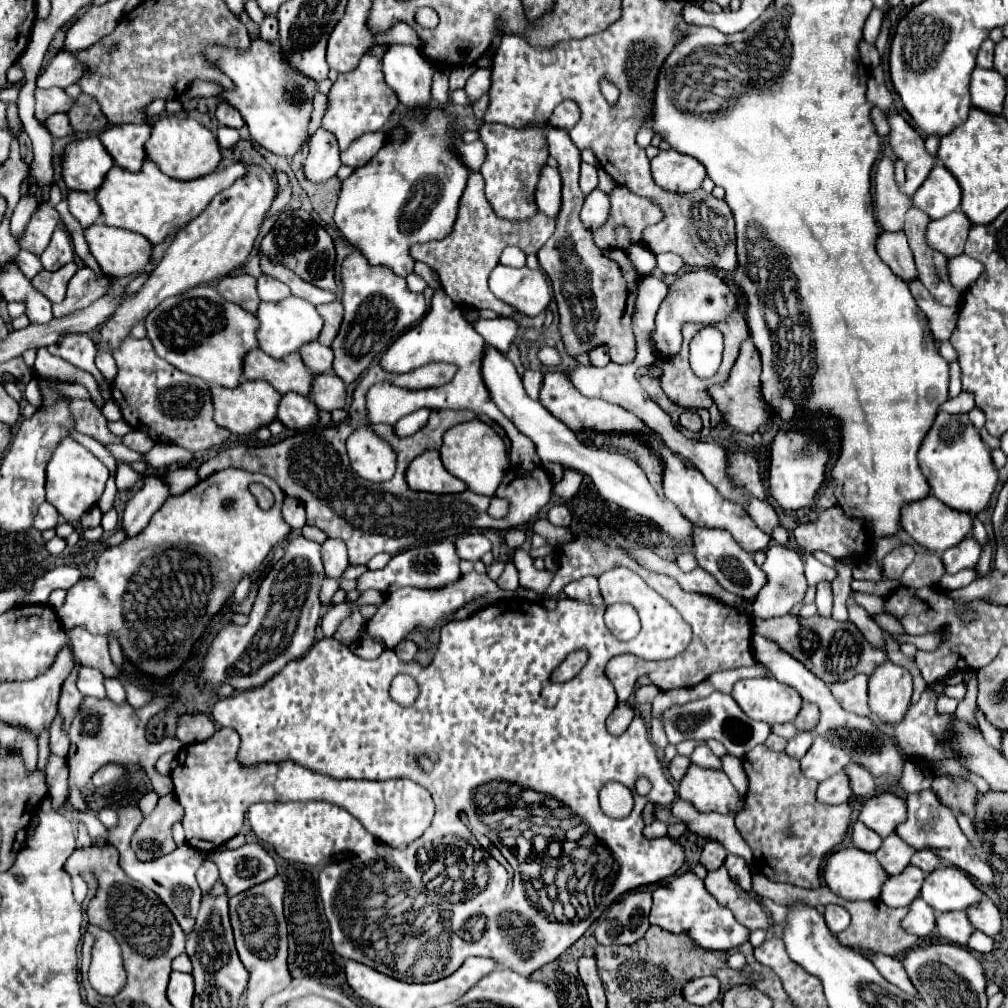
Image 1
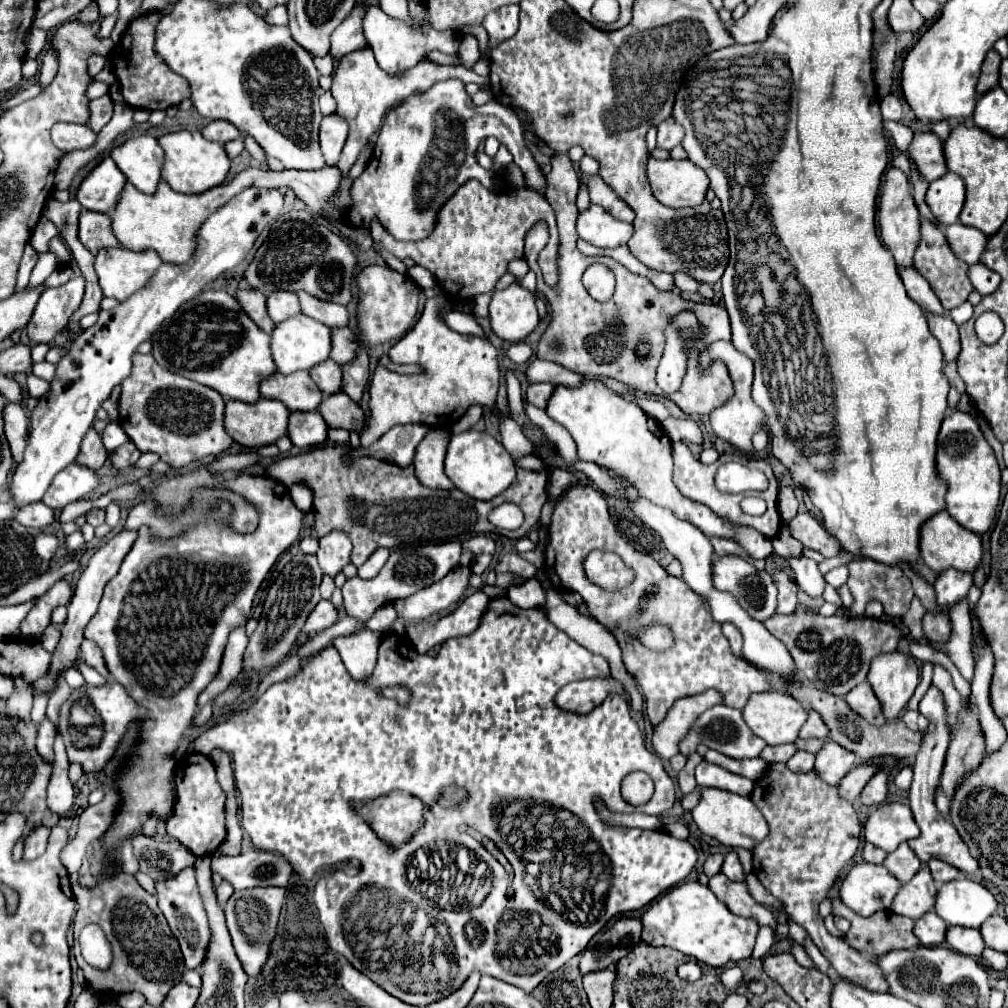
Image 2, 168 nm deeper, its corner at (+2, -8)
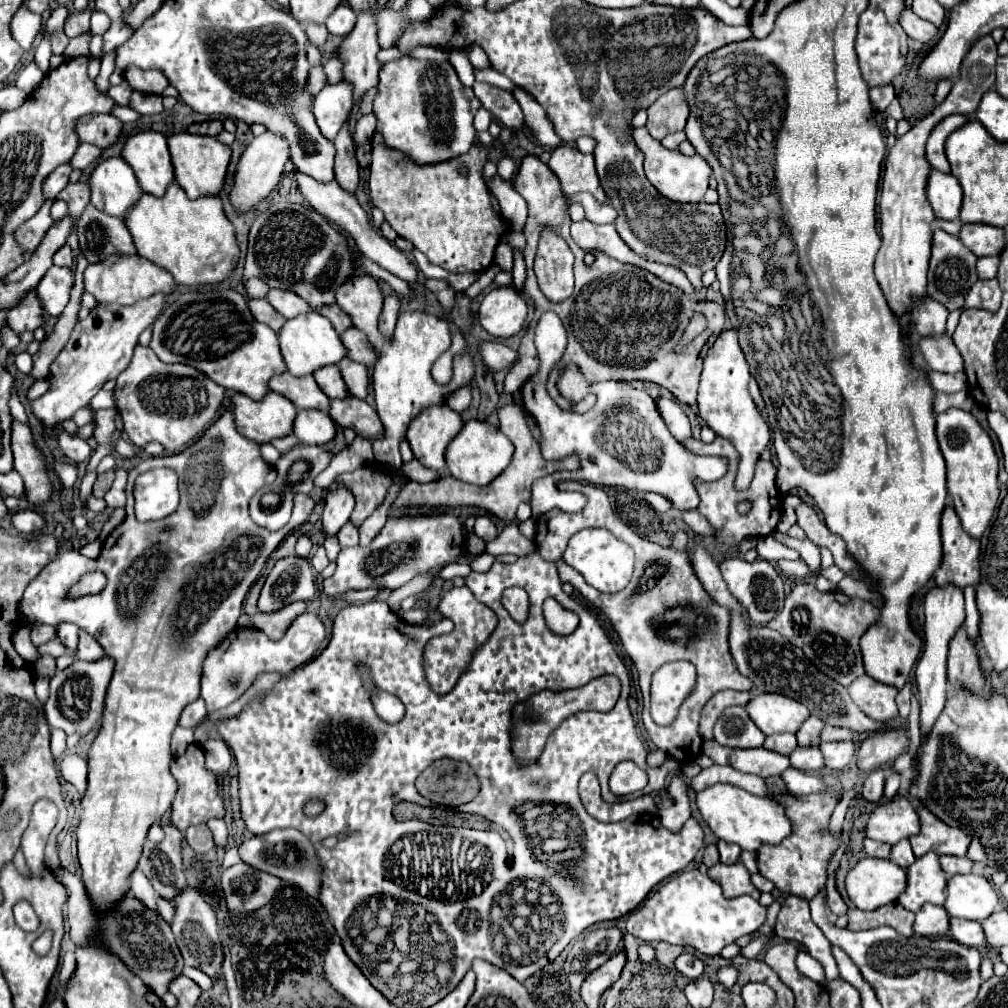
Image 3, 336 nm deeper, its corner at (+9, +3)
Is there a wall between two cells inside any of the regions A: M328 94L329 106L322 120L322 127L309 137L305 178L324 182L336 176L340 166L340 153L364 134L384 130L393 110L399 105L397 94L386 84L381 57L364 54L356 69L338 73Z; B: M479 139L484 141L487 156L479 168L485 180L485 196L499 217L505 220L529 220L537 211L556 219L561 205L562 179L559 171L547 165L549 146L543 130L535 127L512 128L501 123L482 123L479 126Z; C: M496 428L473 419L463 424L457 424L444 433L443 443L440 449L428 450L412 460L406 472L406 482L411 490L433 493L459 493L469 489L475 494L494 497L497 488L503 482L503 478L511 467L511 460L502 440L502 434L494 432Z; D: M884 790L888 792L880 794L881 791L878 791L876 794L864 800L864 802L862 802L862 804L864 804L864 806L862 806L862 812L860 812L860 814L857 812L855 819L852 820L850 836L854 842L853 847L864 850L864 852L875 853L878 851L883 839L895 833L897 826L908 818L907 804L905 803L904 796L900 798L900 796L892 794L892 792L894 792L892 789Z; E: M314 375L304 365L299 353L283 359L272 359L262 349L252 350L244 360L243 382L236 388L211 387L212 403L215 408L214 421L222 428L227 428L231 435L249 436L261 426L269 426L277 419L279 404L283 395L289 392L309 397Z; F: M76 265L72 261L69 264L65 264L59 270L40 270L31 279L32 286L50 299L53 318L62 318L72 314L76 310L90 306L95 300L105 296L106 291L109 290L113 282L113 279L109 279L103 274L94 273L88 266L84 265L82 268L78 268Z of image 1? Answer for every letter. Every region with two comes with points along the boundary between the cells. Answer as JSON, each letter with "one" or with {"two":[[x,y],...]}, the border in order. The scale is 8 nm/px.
{"A":{"two":[[322,127],[334,136],[341,150]]},"B":{"two":[[546,165],[539,171],[535,185],[534,200],[539,210]]},"C":{"two":[[439,449],[438,453],[441,463],[467,488]]},"D":{"two":[[854,819],[859,819],[883,838]]},"E":{"two":[[243,379],[265,380],[283,394]]},"F":{"two":[[78,268],[67,283],[65,295],[58,302],[52,303]]}}

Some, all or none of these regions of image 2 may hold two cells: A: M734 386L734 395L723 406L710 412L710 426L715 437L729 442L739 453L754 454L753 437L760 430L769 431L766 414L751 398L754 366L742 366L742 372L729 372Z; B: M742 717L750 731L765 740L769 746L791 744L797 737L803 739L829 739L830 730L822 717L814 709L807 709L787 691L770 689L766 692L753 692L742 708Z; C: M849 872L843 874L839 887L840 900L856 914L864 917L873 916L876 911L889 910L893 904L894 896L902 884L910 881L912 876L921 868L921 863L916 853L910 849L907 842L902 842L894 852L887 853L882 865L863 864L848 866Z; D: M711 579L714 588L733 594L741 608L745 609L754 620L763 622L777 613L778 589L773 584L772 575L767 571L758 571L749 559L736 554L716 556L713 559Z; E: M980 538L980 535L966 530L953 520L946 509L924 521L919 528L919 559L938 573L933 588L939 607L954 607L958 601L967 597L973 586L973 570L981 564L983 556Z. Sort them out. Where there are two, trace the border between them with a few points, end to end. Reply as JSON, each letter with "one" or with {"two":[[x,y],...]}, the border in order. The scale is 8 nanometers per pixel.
{"A":"one","B":{"two":[[808,710],[807,718],[800,727],[799,736]]},"C":{"two":[[880,865],[883,865],[901,884]]},"D":"one","E":{"two":[[937,572],[950,566],[972,572]]}}

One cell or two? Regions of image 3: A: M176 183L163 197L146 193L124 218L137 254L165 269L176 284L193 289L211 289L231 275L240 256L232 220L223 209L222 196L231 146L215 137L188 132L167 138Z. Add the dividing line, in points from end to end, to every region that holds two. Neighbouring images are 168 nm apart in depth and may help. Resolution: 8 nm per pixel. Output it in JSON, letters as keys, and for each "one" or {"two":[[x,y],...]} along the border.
{"A":{"two":[[175,183],[191,198],[206,195],[218,196]]}}

